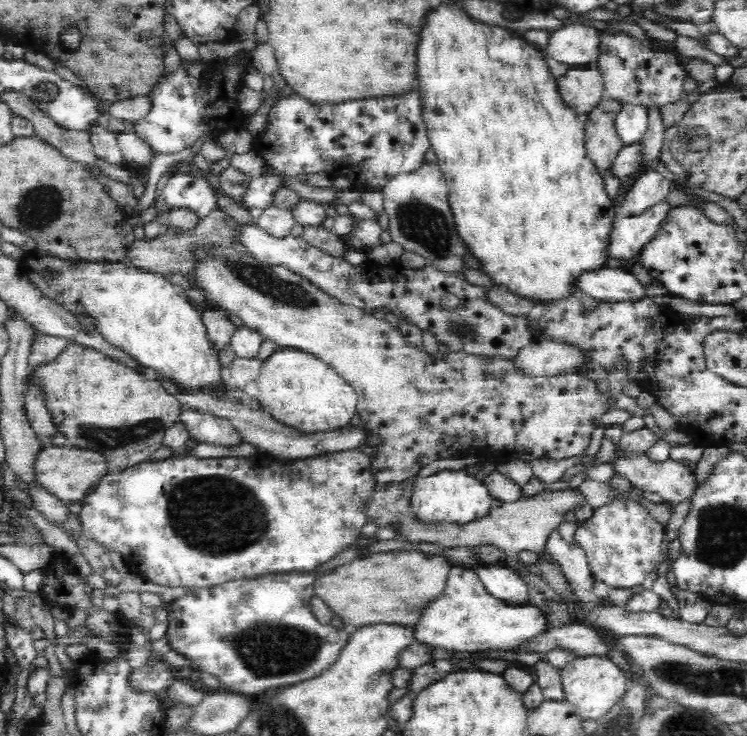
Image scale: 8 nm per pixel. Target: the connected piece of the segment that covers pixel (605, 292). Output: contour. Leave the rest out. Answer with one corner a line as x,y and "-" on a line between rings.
604,267
581,277
582,293
600,302
642,302
648,287
630,270

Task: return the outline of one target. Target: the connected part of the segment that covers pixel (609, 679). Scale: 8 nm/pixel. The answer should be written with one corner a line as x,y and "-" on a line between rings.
575,657
559,670
565,698
574,706
580,720
596,720
603,717
624,696
630,683
625,670
608,657

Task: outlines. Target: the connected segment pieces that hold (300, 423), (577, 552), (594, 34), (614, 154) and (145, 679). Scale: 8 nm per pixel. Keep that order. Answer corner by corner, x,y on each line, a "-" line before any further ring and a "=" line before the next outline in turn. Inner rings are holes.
280,346
267,356
255,380
258,386
256,399
263,411
270,413
277,422
295,426
302,432
326,432
349,425
356,414
357,396
354,389
337,372
336,369
321,358
306,351
=
558,531
550,534
546,547
554,552
554,559
558,559
562,563
566,575
569,576
569,581
576,586
577,594
581,594
581,598
584,598
585,602
601,602
603,600
592,590
595,577
592,575
582,548
576,543
566,543
=
571,23
551,32
546,52
554,60
570,67
597,65
602,34
592,26
=
604,89
598,106
583,118
589,160
606,178
617,177
613,166
620,156
620,150
625,146
615,127
616,114
622,105
621,100
612,99
=
157,658
147,665
133,669
130,677
133,679
133,686
138,690
153,691
156,694
173,683
173,669
164,660

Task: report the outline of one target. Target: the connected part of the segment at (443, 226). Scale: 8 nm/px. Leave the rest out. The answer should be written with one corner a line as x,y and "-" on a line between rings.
436,161
422,162
419,164
419,166
416,166
414,170
399,171
398,174
394,174
391,175
390,178
386,178
386,182
382,184
380,192
382,193
383,205
389,218
389,227
387,228
387,230
389,231
389,234
391,236
391,240
397,242
399,245
402,245
406,251
416,252
422,255
425,258
426,264
440,266
442,270
449,270
450,272
454,272
457,273
459,276
462,276
459,271
464,267
463,261
461,259
464,257
464,254
466,254
466,250
464,250
464,245
462,244
462,241
458,240
458,234
456,234
456,230
454,230
454,222
452,222
453,216
449,205
448,185
439,164

